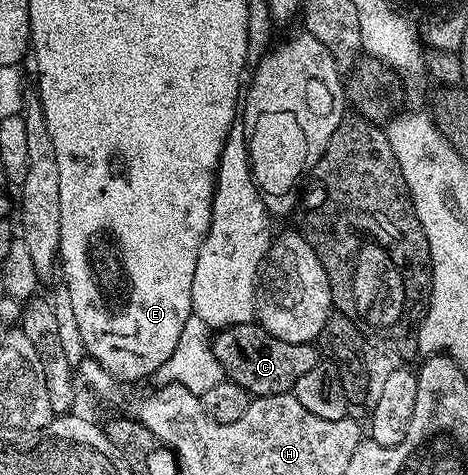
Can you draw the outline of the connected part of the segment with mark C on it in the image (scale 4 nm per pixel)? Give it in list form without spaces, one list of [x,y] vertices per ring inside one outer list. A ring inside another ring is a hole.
[[[257,322],[220,327],[214,333],[211,346],[212,353],[223,368],[224,377],[244,388],[252,397],[291,392],[297,378],[302,378],[308,370],[313,370],[313,366],[321,362],[320,349],[314,343],[285,342],[269,334],[269,330]]]

